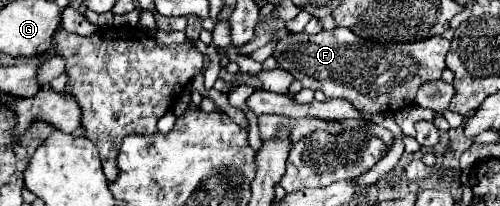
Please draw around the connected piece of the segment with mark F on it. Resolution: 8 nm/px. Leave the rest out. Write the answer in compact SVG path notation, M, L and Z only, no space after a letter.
M334 28L334 30L324 30L320 34L290 34L284 40L278 42L274 58L280 62L280 68L290 72L296 80L302 82L304 88L310 90L322 90L328 98L346 98L350 100L356 108L362 112L398 112L410 104L414 104L416 92L422 84L438 80L442 72L446 70L446 52L450 48L450 42L444 36L434 36L422 42L412 42L412 44L378 44L364 40L356 36L348 28Z

